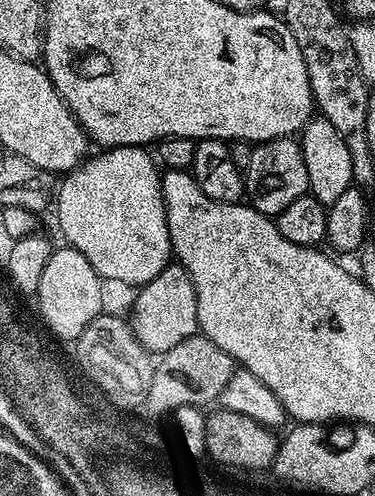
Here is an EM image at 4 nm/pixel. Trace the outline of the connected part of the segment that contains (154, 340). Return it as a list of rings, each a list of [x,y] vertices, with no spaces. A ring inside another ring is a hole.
[[[166,266],[153,280],[141,286],[135,293],[136,300],[132,303],[132,315],[130,314],[132,334],[144,346],[145,351],[163,353],[174,349],[178,341],[186,341],[186,337],[197,334],[200,325],[198,301],[185,267]]]

